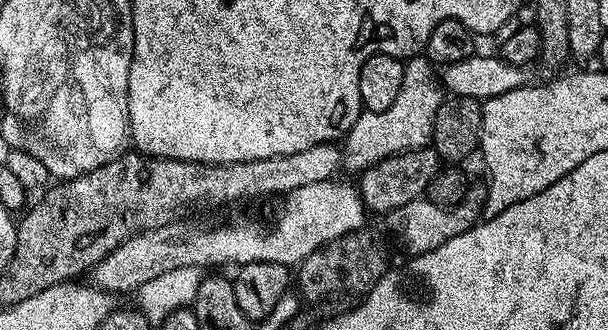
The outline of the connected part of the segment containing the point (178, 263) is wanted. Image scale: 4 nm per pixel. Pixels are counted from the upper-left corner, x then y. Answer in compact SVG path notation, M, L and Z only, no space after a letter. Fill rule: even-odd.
M341 181L307 184L291 191L284 199L285 207L282 208L281 215L274 220L270 230L265 230L264 224L253 218L237 218L222 226L196 226L193 222L174 220L154 230L134 234L93 267L92 285L98 290L118 296L117 294L125 294L128 290L136 292L143 284L147 284L147 280L155 280L155 276L163 276L163 272L175 272L175 268L225 268L221 266L229 266L232 262L237 268L256 262L296 268L323 244L339 240L366 225L367 211L360 189Z

